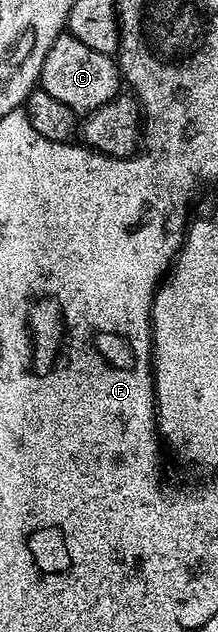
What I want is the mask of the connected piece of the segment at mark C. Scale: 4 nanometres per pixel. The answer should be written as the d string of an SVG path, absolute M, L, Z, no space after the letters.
M60 35L53 47L49 47L49 55L45 55L39 85L46 93L53 95L53 99L65 103L65 107L74 109L76 114L86 115L120 96L121 74L112 54L93 51L93 47L85 47L81 39Z

